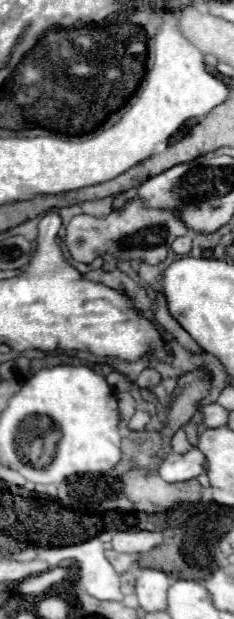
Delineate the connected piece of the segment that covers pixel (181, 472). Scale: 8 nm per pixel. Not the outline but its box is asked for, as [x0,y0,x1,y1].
[158,448,206,482]

